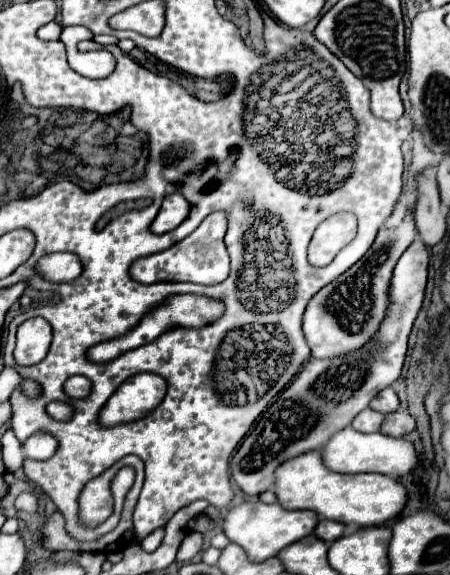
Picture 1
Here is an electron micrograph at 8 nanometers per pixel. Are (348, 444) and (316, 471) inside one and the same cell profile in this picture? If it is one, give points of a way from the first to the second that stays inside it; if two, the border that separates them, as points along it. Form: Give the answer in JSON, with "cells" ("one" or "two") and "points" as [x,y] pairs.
{"cells":"two","points":[[321,449],[324,464],[334,472],[339,472],[342,474],[378,473],[398,480]]}

